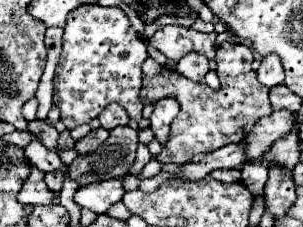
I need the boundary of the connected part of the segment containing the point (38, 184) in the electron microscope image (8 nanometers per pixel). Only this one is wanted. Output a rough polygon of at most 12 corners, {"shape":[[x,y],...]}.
{"shape":[[31,168],[17,200],[21,204],[55,204],[57,196]]}

